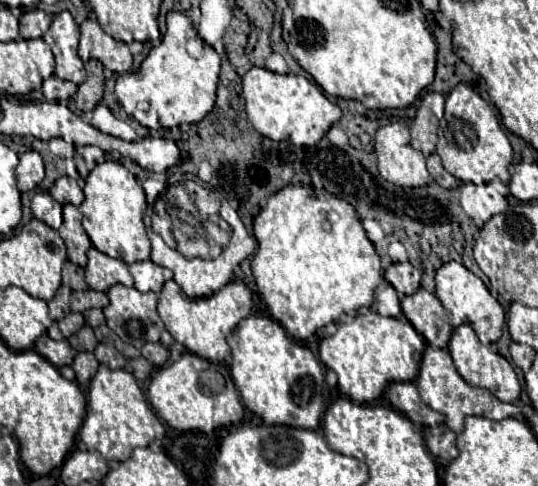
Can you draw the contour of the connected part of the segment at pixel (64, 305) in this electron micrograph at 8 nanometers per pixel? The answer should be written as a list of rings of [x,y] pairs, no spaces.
[[[62,285],[62,287],[56,291],[54,299],[48,303],[48,307],[50,307],[50,317],[52,317],[54,321],[60,321],[60,319],[64,319],[64,317],[70,313],[70,293],[72,293],[72,289],[66,287],[66,285]]]

